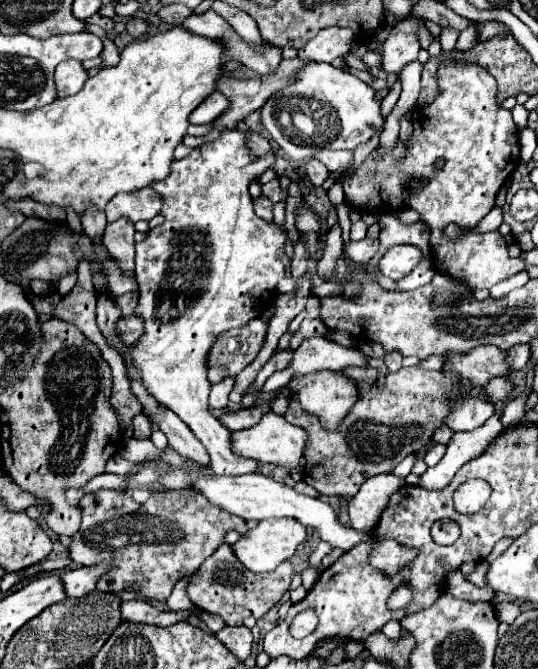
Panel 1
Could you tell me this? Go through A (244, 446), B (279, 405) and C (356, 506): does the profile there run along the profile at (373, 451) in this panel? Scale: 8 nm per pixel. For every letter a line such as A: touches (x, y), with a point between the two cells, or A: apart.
A: touches (301, 428)
B: touches (287, 407)
C: touches (367, 479)

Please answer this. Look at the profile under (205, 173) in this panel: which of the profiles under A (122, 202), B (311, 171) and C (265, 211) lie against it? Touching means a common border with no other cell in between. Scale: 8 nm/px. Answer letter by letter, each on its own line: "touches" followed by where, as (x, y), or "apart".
A: touches (160, 195)
B: apart
C: touches (257, 214)

